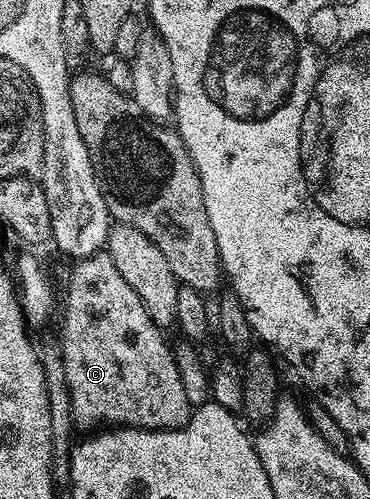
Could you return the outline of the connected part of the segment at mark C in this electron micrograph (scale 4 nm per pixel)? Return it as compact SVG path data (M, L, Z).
M106 253L89 255L85 259L78 260L74 266L75 268L71 271L71 280L67 283L67 300L64 303L62 300L61 303L61 311L63 307L63 339L58 340L58 345L65 365L65 381L71 394L71 415L75 419L76 428L99 429L104 425L110 425L111 427L140 427L150 431L176 431L184 427L191 420L193 403L191 407L187 387L183 384L183 375L179 372L178 365L175 364L175 355L171 352L166 337L163 336L166 334L151 320L151 315L145 309L141 297L137 297L137 293L133 293L133 285L129 285L129 281L125 281L125 277L121 277L121 273L117 273L117 265L113 265L113 257L109 257Z

